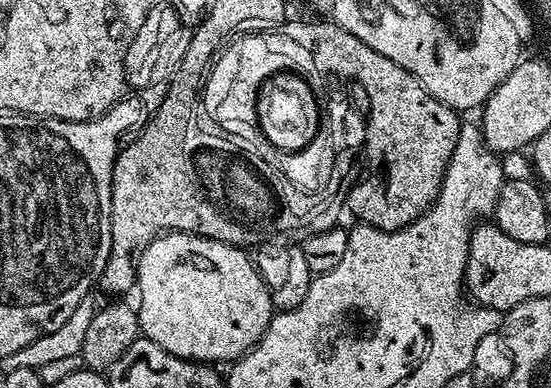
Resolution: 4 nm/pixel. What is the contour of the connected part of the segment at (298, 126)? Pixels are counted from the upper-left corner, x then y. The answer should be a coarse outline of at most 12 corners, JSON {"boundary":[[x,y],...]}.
{"boundary":[[306,78],[263,83],[258,121],[285,153],[306,150],[320,125]]}

